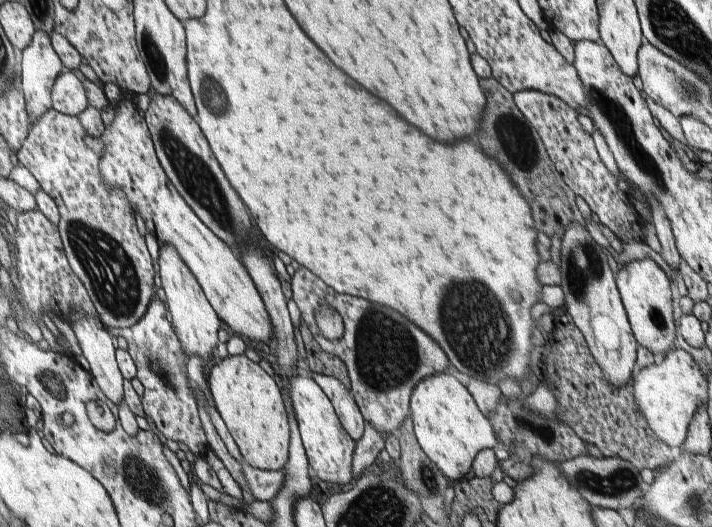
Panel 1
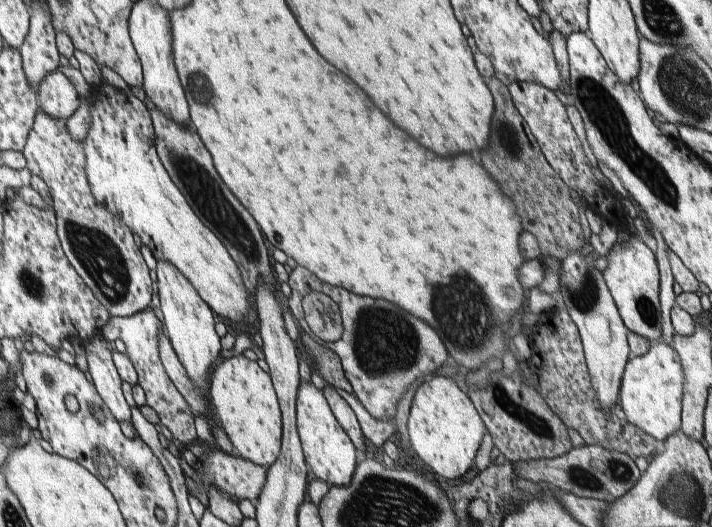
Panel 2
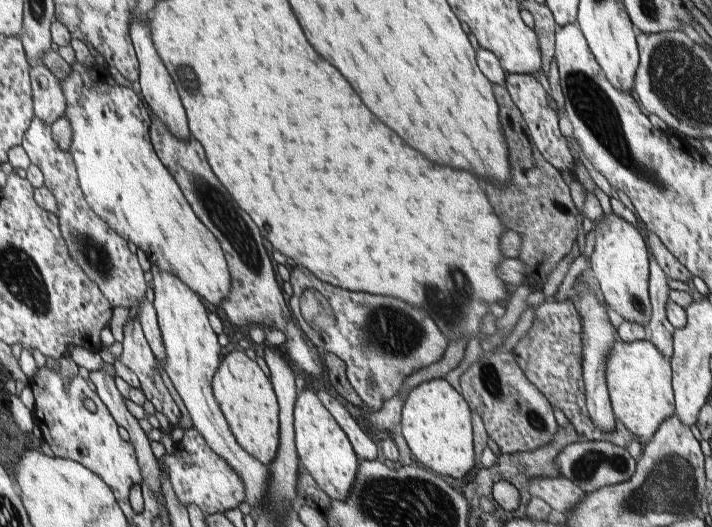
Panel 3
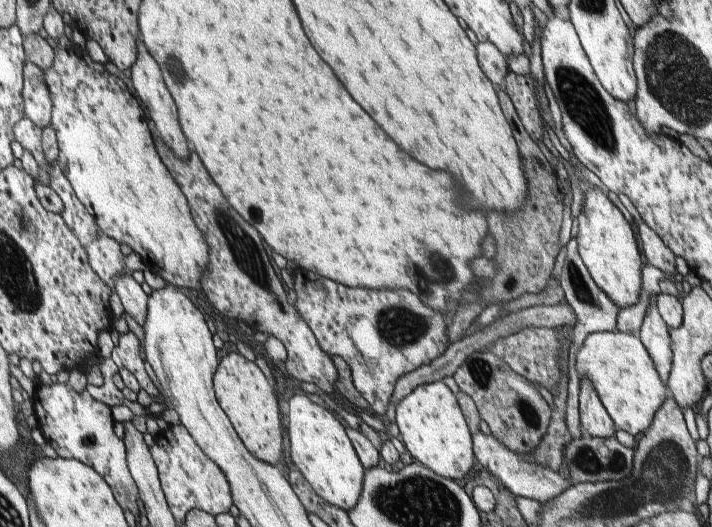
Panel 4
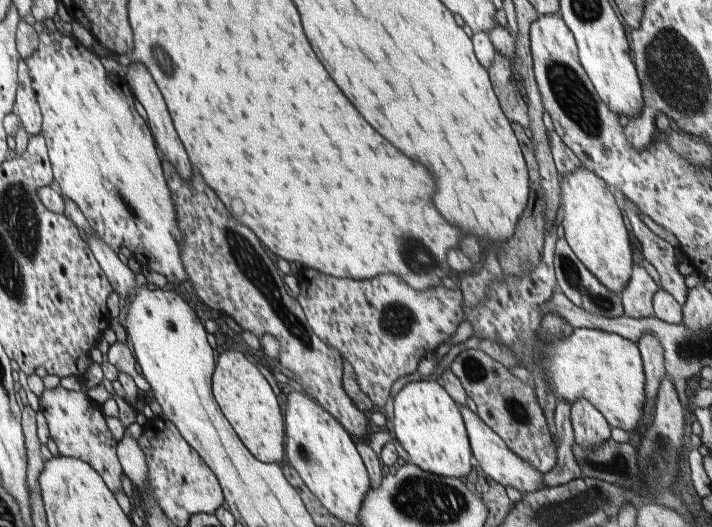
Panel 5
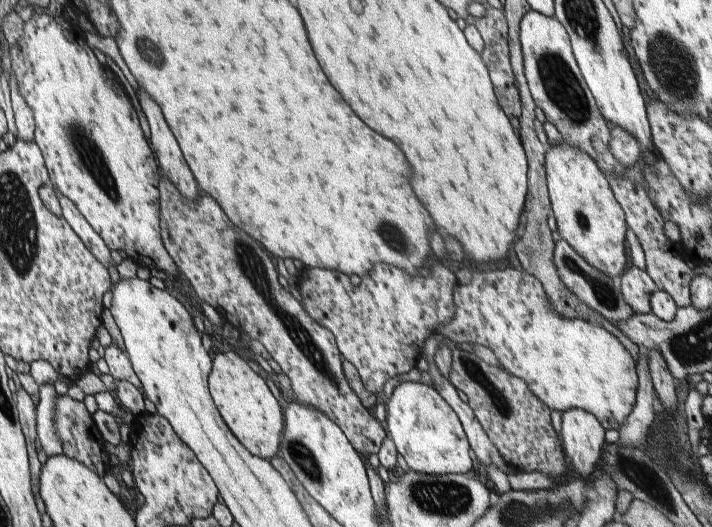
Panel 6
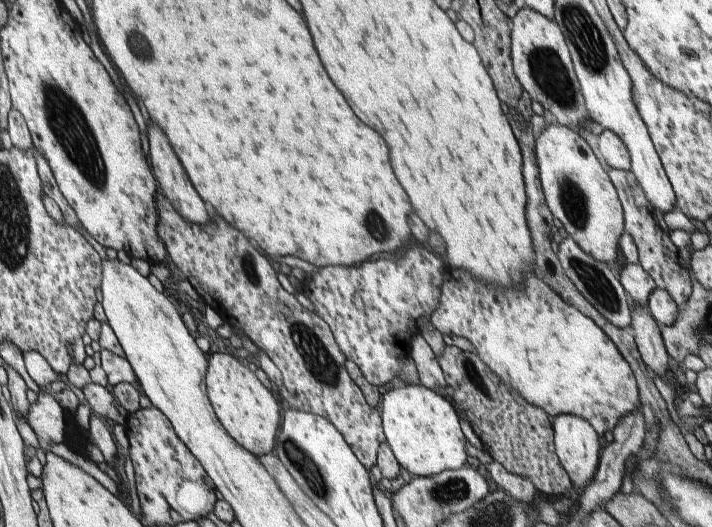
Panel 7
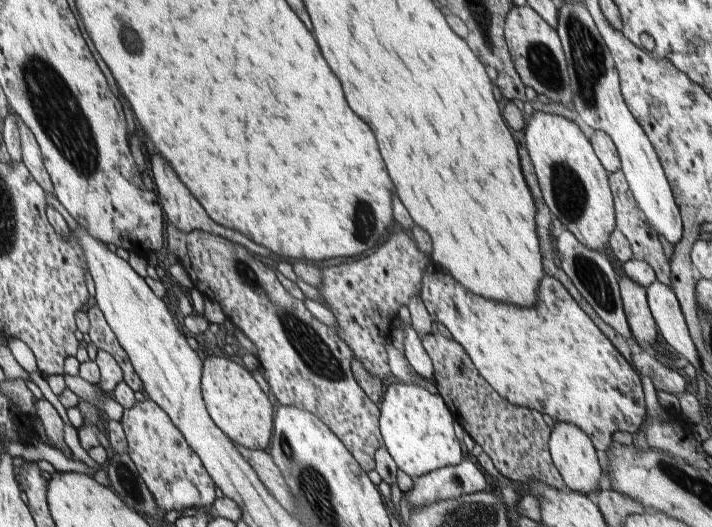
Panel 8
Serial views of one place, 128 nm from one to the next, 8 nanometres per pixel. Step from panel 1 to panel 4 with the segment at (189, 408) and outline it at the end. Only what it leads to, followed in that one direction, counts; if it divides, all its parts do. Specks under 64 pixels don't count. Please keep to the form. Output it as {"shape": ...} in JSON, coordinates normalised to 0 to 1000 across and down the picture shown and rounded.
{"shape":[[[184,628],[177,630],[177,634],[169,636],[169,649],[157,666],[156,679],[166,698],[177,698],[180,706],[188,710],[197,738],[204,740],[213,755],[222,755],[225,744],[222,744],[219,729],[211,721],[211,713],[202,702],[202,683],[197,676],[199,657],[197,645]]]}

